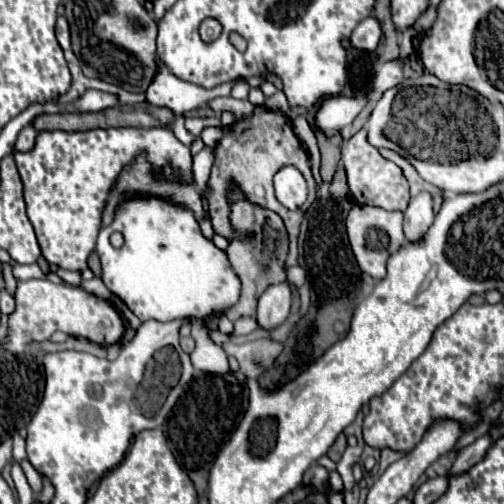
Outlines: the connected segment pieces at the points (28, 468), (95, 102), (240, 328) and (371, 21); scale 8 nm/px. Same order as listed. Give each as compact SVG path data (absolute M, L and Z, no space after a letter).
M27 458L21 460L21 468L23 468L23 472L25 472L25 476L27 476L29 486L33 488L33 492L39 494L39 492L41 492L41 476L39 476L39 472L31 466L31 462L29 462Z
M85 92L73 106L79 112L99 112L99 110L117 106L117 98L105 92Z
M243 317L234 323L234 330L232 335L245 335L256 329L259 329L259 325L254 318Z
M369 16L359 22L355 32L351 34L351 44L357 50L367 50L373 52L377 48L377 42L381 38L381 24L375 16Z

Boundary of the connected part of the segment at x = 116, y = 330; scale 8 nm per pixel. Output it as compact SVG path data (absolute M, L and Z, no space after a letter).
M47 278L17 282L15 310L9 314L7 326L9 326L9 332L3 338L1 348L9 350L13 354L25 352L31 342L49 340L49 336L55 330L61 330L69 336L87 338L87 340L91 340L95 344L103 344L103 346L115 344L125 332L123 320L121 320L119 312L111 306L111 302L85 292L79 286L53 284Z

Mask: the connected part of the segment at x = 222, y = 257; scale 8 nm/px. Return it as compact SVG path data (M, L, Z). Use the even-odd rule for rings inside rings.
M131 194L121 200L115 208L113 222L99 234L97 252L101 258L101 280L105 286L119 296L139 320L201 320L207 322L213 314L221 314L229 310L241 292L239 276L231 268L225 250L219 250L213 240L205 238L195 214L185 204L175 204L157 196ZM113 232L121 232L125 244L121 248L113 248L109 244L109 236Z

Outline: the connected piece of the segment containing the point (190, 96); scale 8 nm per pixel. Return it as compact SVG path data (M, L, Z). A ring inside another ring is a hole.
M159 64L159 76L155 76L155 80L151 82L151 88L147 88L147 102L173 110L175 114L172 124L173 133L180 142L189 146L195 136L185 128L185 114L189 110L199 108L201 104L207 104L215 96L229 96L231 86L233 84L221 84L219 88L205 90L205 88L199 88L197 84L179 80L169 72L165 64Z

